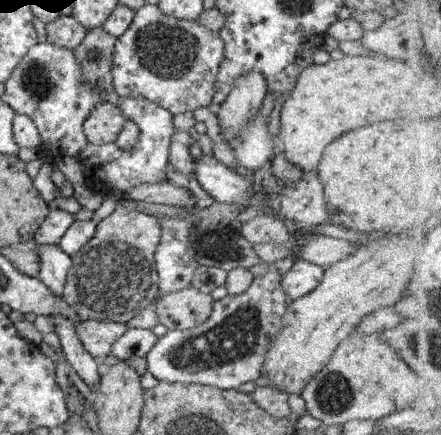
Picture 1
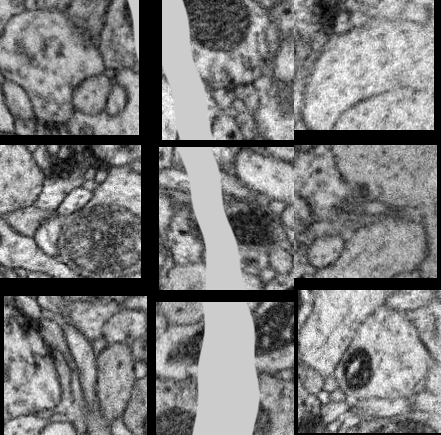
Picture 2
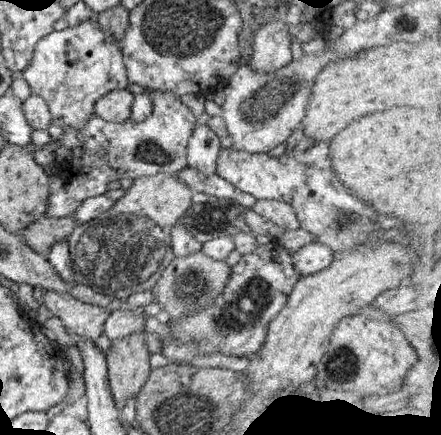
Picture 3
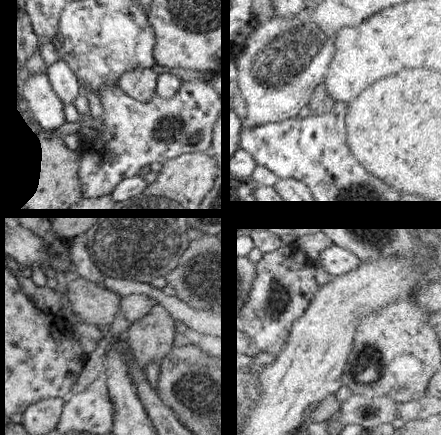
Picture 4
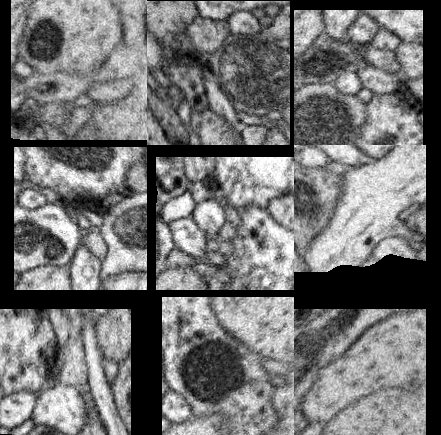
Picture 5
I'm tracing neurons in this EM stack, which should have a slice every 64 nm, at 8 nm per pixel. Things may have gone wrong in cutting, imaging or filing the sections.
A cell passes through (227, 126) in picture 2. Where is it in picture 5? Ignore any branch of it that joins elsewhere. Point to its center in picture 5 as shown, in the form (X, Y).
(85, 272)

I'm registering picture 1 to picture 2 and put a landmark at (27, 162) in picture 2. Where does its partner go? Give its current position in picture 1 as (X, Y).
(26, 191)

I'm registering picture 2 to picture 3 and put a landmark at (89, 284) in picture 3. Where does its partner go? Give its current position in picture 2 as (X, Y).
(75, 267)

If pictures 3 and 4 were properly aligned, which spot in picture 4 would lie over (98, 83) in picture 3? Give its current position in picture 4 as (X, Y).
(123, 59)

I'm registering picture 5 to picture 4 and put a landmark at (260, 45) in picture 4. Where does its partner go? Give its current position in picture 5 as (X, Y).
(127, 211)

